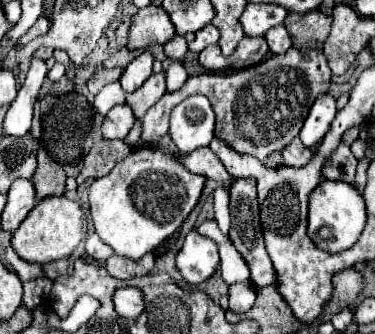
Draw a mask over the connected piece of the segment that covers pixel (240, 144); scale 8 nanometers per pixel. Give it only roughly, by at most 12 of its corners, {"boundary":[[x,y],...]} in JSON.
{"boundary":[[291,48],[233,74],[191,76],[141,120],[169,132],[173,106],[209,98],[215,136],[265,160],[327,94],[323,52]]}

